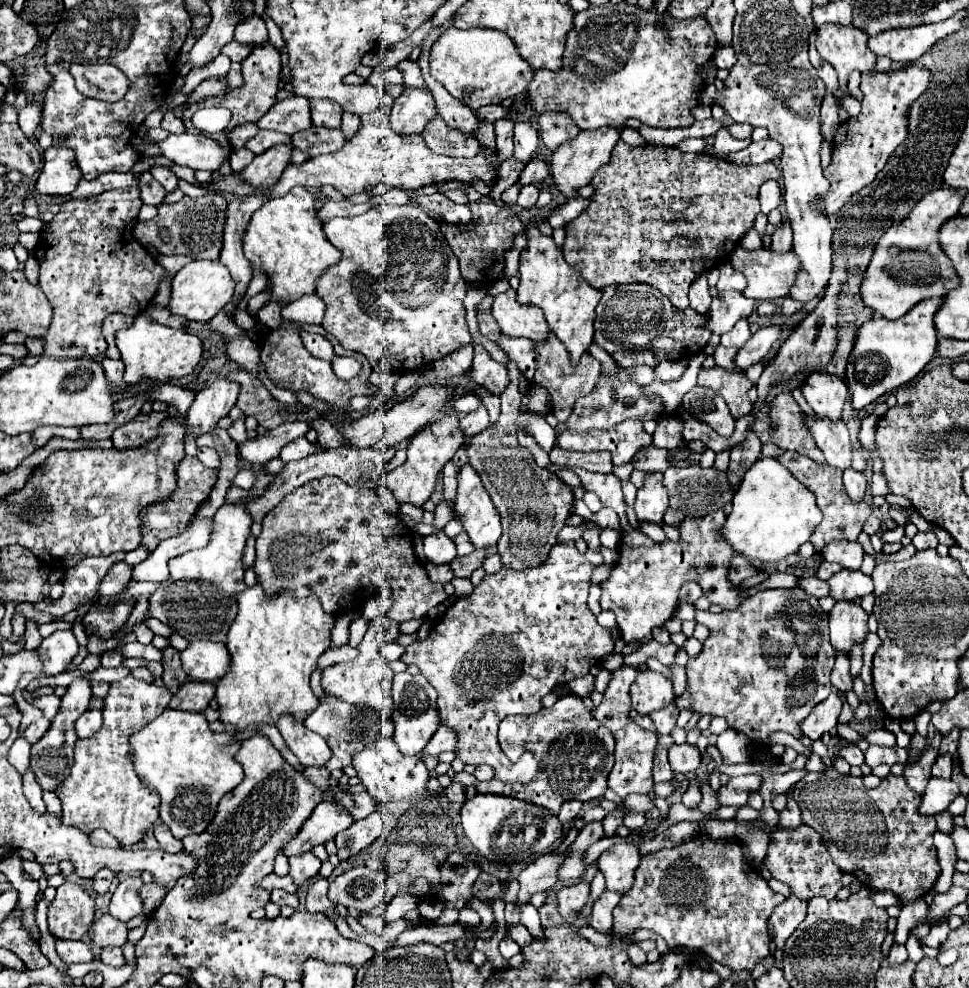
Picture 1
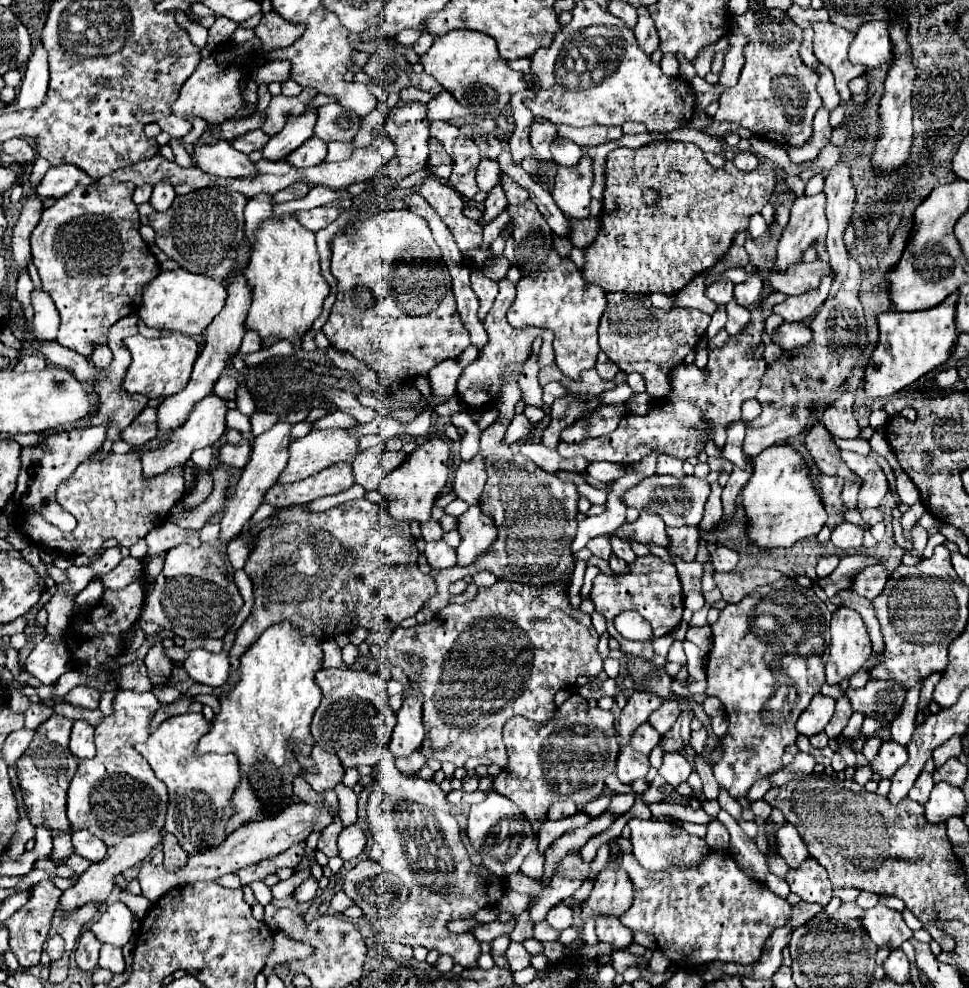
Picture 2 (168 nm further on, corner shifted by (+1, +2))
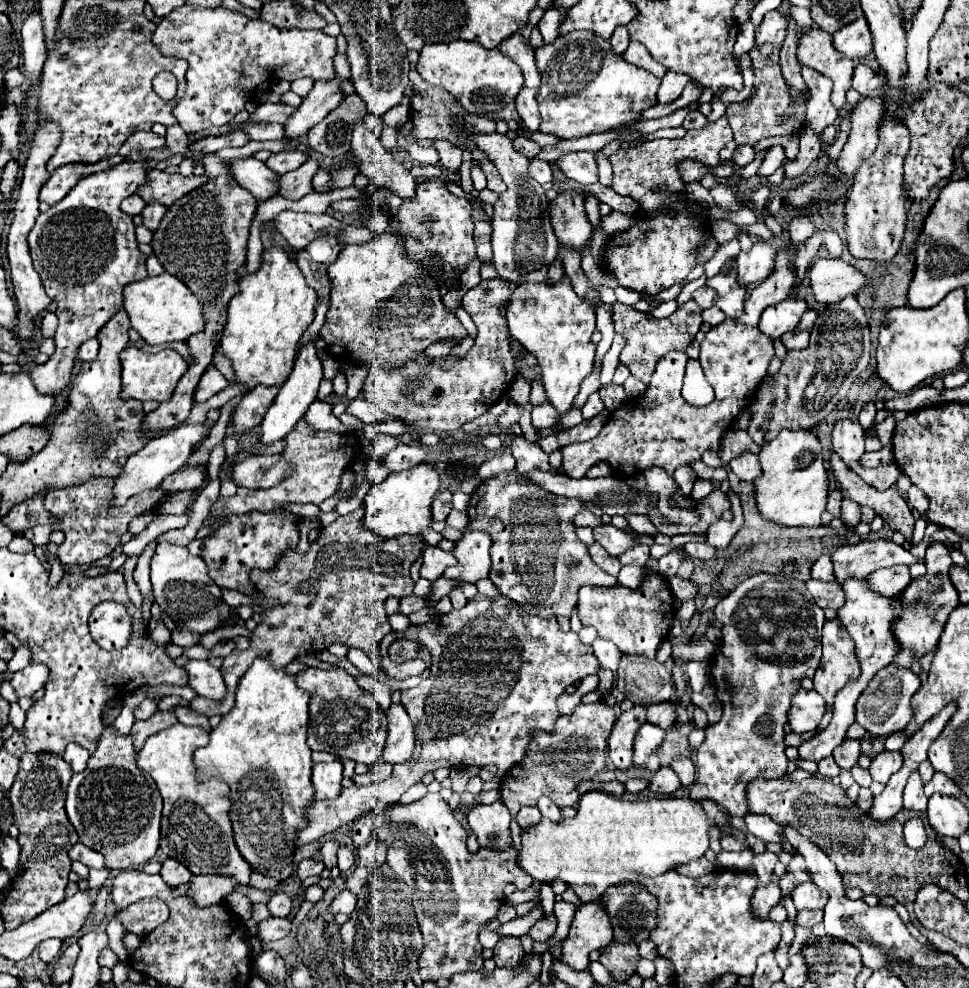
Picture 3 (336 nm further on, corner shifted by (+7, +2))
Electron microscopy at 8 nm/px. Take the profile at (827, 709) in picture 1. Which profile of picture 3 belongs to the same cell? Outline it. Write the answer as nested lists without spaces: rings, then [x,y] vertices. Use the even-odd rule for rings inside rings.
[[[800,689],[796,693],[796,699],[792,701],[788,723],[794,733],[808,733],[808,731],[818,729],[824,711],[826,711],[826,703],[816,691]]]

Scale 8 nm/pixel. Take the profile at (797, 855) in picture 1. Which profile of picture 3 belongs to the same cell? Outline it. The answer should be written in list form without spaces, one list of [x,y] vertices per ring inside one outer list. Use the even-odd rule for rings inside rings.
[[[808,881],[808,883],[794,887],[792,899],[794,899],[796,909],[820,909],[826,905],[828,895],[824,891],[820,891],[814,883]]]

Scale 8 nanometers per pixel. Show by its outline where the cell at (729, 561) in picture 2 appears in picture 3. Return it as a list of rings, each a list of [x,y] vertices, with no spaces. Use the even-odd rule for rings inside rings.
[[[686,543],[686,551],[690,557],[698,557],[702,561],[708,561],[716,555],[716,549],[710,547],[708,543]]]

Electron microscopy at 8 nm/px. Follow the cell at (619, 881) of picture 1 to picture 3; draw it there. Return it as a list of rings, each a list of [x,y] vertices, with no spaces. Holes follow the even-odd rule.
[[[602,901],[582,903],[570,925],[570,933],[562,943],[562,959],[572,969],[588,969],[590,951],[604,947],[614,939],[610,915]]]

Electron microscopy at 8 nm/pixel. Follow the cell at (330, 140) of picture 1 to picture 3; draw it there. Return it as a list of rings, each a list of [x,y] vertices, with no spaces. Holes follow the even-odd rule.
[[[288,151],[288,153],[276,153],[276,155],[272,155],[268,161],[266,161],[266,165],[272,169],[272,171],[276,171],[278,175],[284,175],[284,173],[288,173],[288,171],[294,171],[294,169],[298,169],[302,163],[306,163],[308,161],[308,153],[302,153],[302,151]]]

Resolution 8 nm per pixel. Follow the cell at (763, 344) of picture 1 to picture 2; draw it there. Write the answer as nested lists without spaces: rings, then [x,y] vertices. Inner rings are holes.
[[[782,323],[778,331],[772,335],[772,341],[778,343],[784,351],[792,351],[796,347],[804,347],[812,341],[812,331],[804,323]]]

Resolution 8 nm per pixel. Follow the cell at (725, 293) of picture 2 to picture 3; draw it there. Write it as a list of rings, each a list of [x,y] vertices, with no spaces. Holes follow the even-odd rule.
[[[700,287],[698,291],[694,291],[692,299],[694,299],[702,309],[706,309],[706,307],[712,307],[712,305],[714,305],[714,301],[716,301],[716,291],[714,291],[712,287]]]

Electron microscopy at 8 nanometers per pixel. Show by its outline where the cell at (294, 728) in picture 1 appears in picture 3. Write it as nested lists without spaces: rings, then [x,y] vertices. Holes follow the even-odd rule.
[[[340,761],[312,765],[312,783],[316,787],[314,799],[334,799],[342,789],[340,781],[342,781],[342,763]]]

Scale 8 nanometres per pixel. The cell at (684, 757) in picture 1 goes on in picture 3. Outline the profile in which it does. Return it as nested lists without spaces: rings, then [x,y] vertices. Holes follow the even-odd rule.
[[[660,767],[654,775],[652,775],[652,779],[650,779],[650,789],[654,791],[654,793],[658,793],[658,795],[664,795],[664,793],[676,793],[676,791],[680,791],[682,789],[682,785],[680,785],[680,779],[678,779],[678,775],[672,771],[672,767]]]

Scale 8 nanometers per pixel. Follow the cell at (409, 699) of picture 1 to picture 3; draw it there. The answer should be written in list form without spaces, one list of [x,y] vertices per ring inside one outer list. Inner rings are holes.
[[[390,705],[386,715],[388,715],[388,739],[384,749],[384,761],[392,765],[404,763],[406,759],[410,759],[416,745],[414,723],[410,721],[402,705]]]

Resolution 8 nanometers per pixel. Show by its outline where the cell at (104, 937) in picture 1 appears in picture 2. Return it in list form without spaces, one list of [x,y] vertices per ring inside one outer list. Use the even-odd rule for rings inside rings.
[[[84,931],[78,939],[78,947],[76,947],[76,953],[74,953],[78,969],[82,969],[82,971],[96,969],[100,947],[102,947],[102,943],[90,931]]]

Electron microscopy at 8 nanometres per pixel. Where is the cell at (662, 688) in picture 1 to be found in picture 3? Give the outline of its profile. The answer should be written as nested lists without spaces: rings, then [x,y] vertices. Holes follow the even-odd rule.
[[[634,705],[630,711],[624,711],[608,737],[608,753],[616,767],[628,769],[632,765],[632,741],[640,725],[646,723],[646,707]]]

